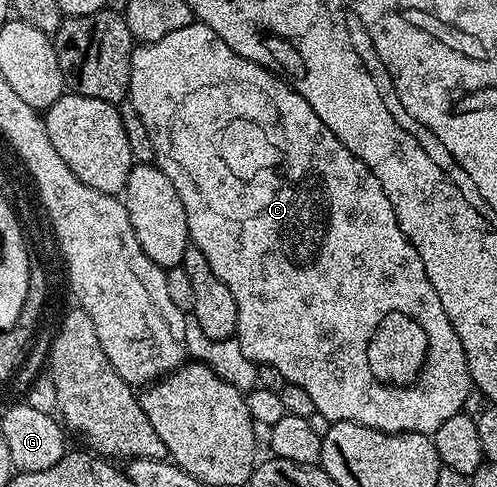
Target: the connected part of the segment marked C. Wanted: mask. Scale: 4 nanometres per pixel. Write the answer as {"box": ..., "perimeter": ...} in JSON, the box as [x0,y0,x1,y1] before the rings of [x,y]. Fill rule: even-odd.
{"box":[127,21,474,437],"perimeter":[[[194,21],[182,29],[174,29],[174,33],[166,33],[162,41],[142,43],[133,50],[127,102],[138,109],[138,117],[142,117],[150,132],[150,141],[154,141],[155,166],[170,177],[170,185],[174,185],[178,197],[182,197],[189,240],[202,249],[218,281],[222,281],[234,296],[234,305],[238,305],[234,338],[252,363],[274,365],[274,369],[281,371],[285,383],[306,389],[316,406],[316,415],[328,423],[354,421],[386,433],[413,431],[431,437],[436,434],[438,425],[463,412],[467,395],[474,388],[472,374],[462,341],[458,341],[458,333],[454,333],[454,325],[450,325],[450,317],[446,309],[442,309],[442,301],[438,301],[438,293],[434,293],[434,285],[430,285],[426,277],[426,265],[422,265],[418,249],[414,249],[402,233],[398,217],[394,217],[394,205],[390,205],[386,189],[378,185],[378,177],[374,177],[367,165],[326,129],[322,117],[310,109],[308,102],[287,81],[254,61],[246,61],[246,57],[234,53],[214,29]]]}

